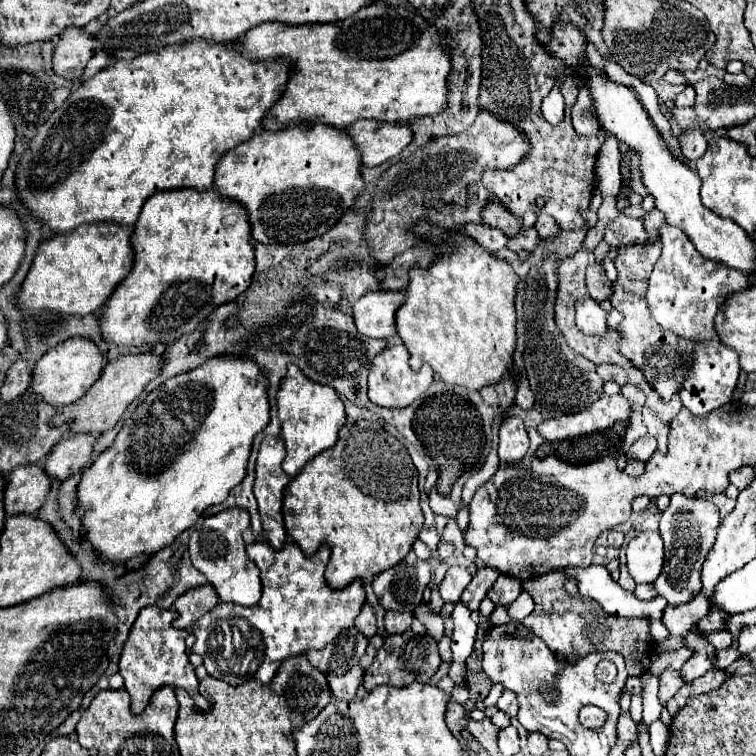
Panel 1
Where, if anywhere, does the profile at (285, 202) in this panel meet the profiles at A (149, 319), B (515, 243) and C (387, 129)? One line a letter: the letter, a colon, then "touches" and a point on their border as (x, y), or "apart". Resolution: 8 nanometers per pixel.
A: touches (238, 204)
B: apart
C: touches (355, 147)

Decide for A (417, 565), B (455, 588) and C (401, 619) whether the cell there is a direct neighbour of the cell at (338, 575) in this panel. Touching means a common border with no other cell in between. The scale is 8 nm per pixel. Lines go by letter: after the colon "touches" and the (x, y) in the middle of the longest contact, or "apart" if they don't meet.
A: touches (391, 566)
B: apart
C: apart

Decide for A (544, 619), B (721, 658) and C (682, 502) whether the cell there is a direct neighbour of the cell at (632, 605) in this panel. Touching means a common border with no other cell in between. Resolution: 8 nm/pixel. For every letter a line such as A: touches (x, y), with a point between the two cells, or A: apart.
A: touches (591, 598)
B: apart
C: touches (663, 597)

